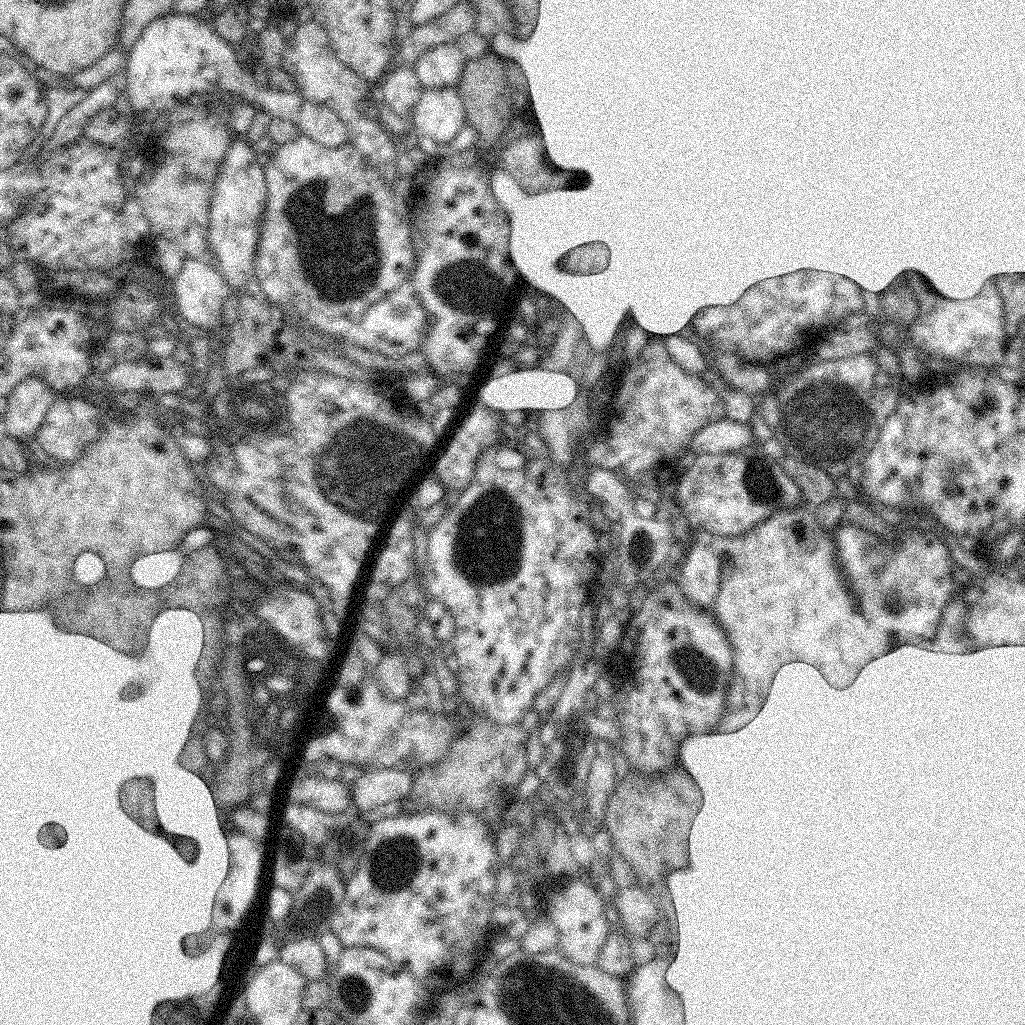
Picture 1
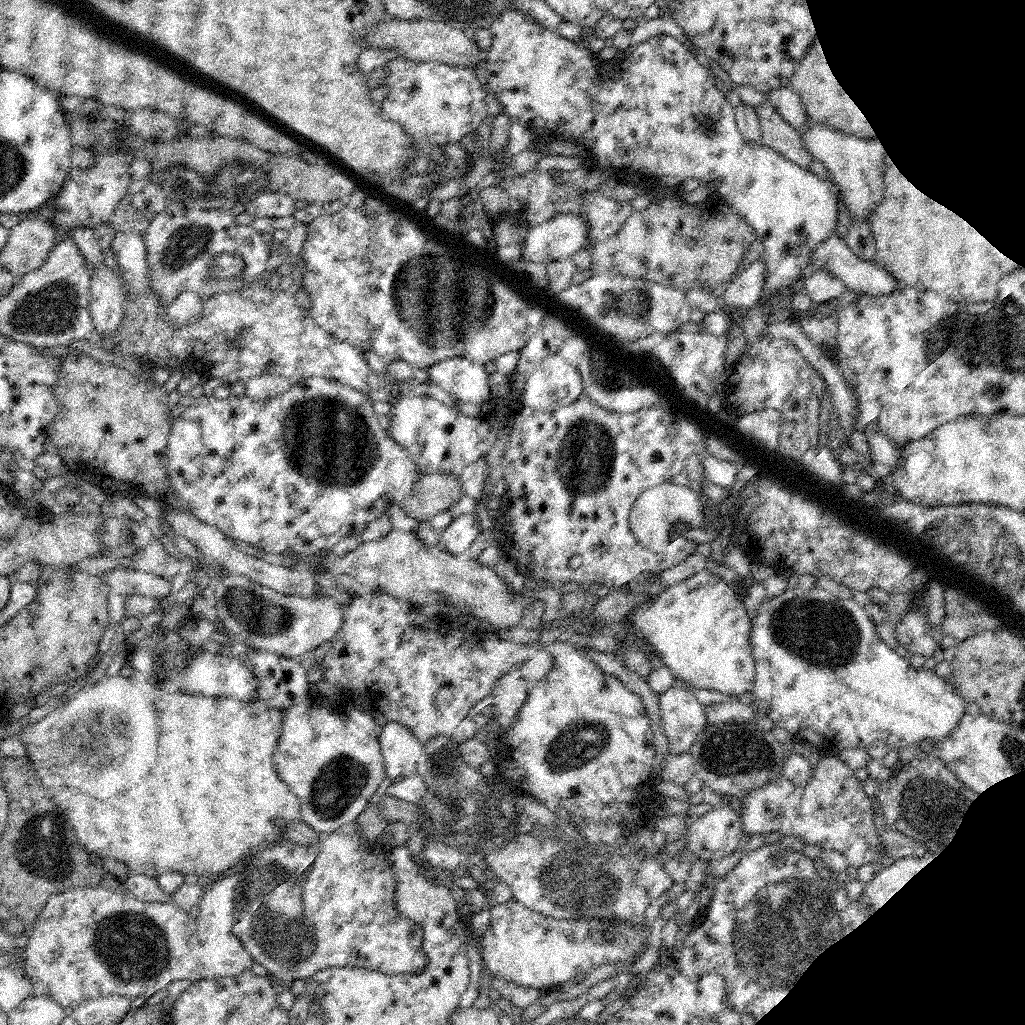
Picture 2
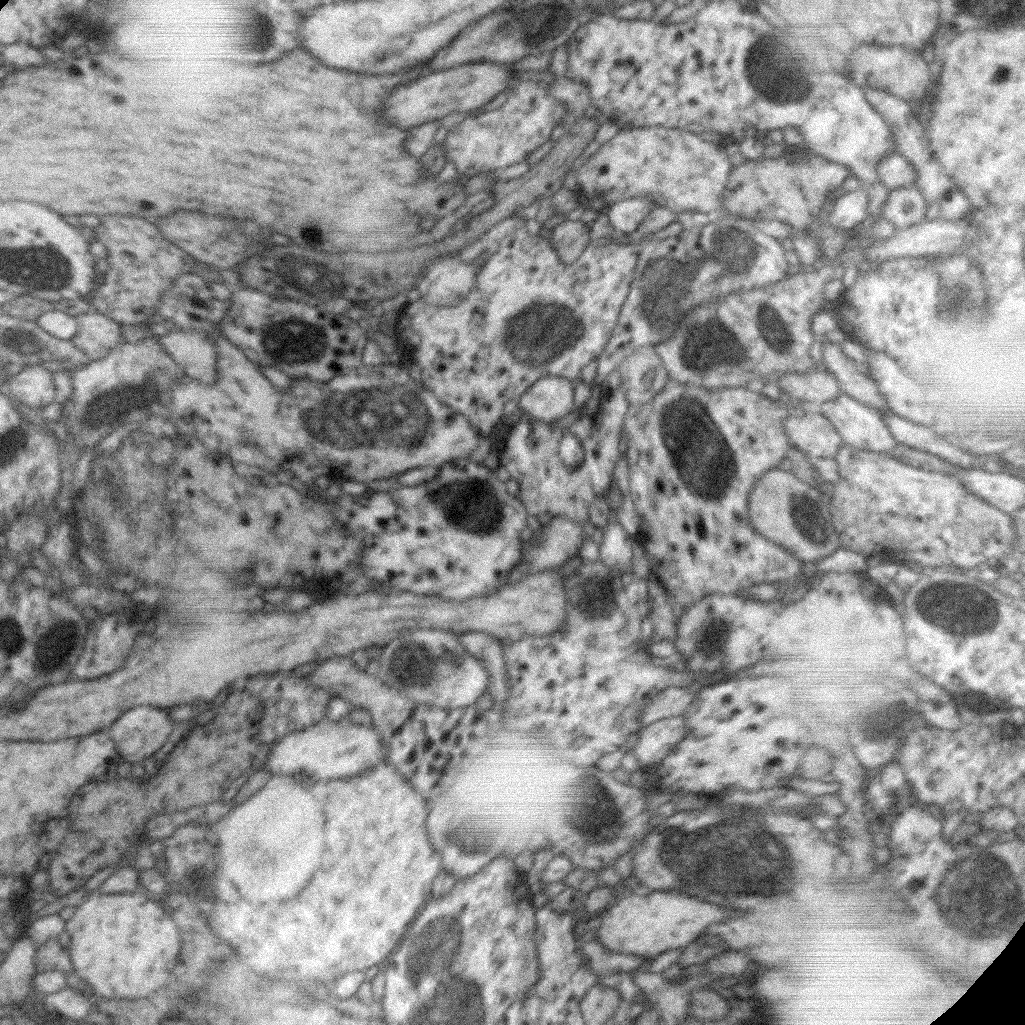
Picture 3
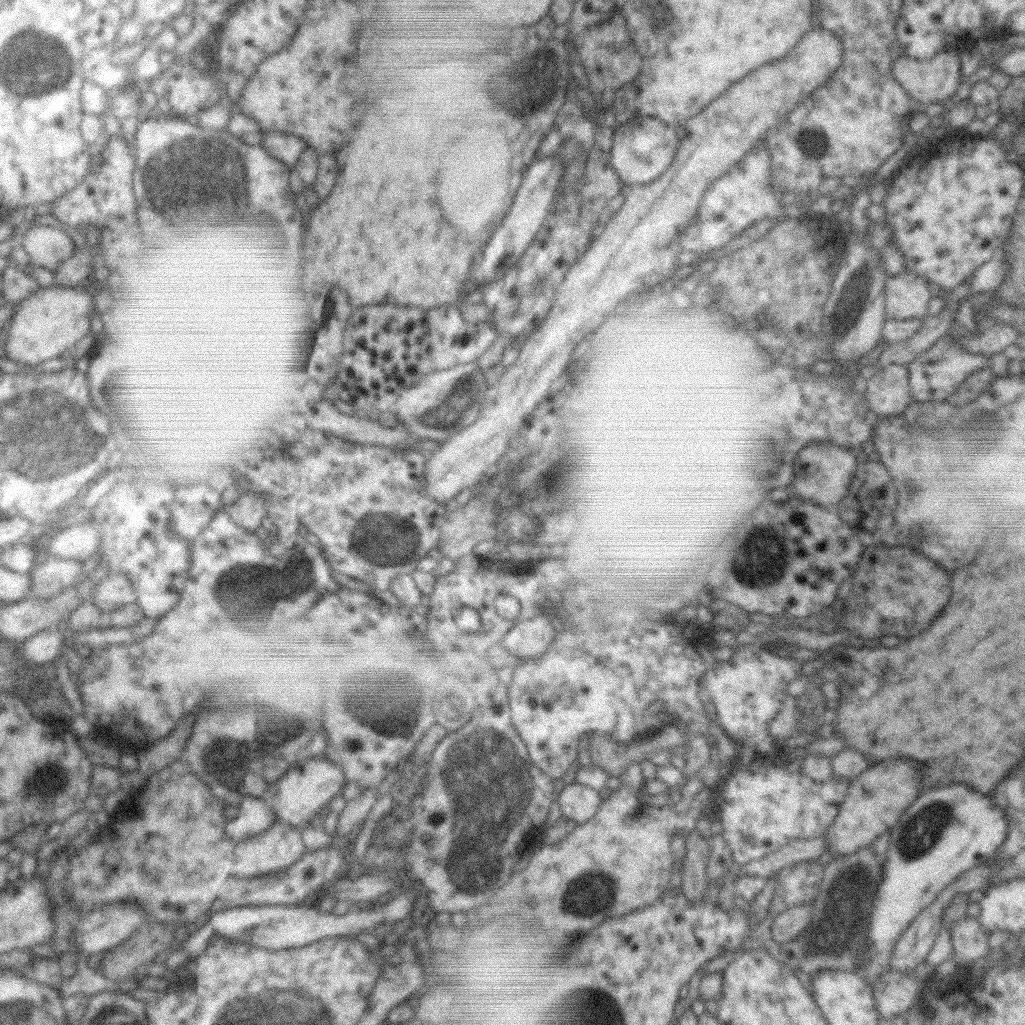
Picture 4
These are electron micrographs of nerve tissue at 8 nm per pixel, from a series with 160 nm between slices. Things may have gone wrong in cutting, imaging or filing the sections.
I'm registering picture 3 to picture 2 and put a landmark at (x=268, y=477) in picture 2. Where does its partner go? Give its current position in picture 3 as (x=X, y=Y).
(x=421, y=541)

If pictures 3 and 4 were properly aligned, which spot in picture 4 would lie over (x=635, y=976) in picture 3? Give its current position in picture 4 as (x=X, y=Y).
(x=15, y=291)

